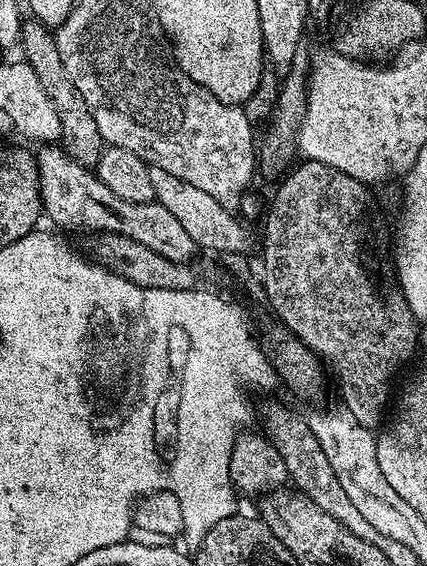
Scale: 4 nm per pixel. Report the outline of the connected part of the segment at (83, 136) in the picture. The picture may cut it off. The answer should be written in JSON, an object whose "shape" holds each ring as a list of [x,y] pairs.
{"shape":[[[26,23],[21,30],[20,43],[25,44],[23,59],[26,64],[33,67],[35,74],[39,74],[39,82],[43,82],[43,90],[47,90],[47,98],[51,98],[51,102],[59,114],[61,119],[60,147],[64,148],[66,154],[75,162],[86,166],[96,165],[97,159],[101,157],[103,151],[99,126],[95,126],[95,118],[91,118],[91,110],[87,110],[87,102],[83,102],[79,90],[75,90],[71,78],[67,78],[67,70],[63,70],[56,35],[44,24],[32,23]]]}

